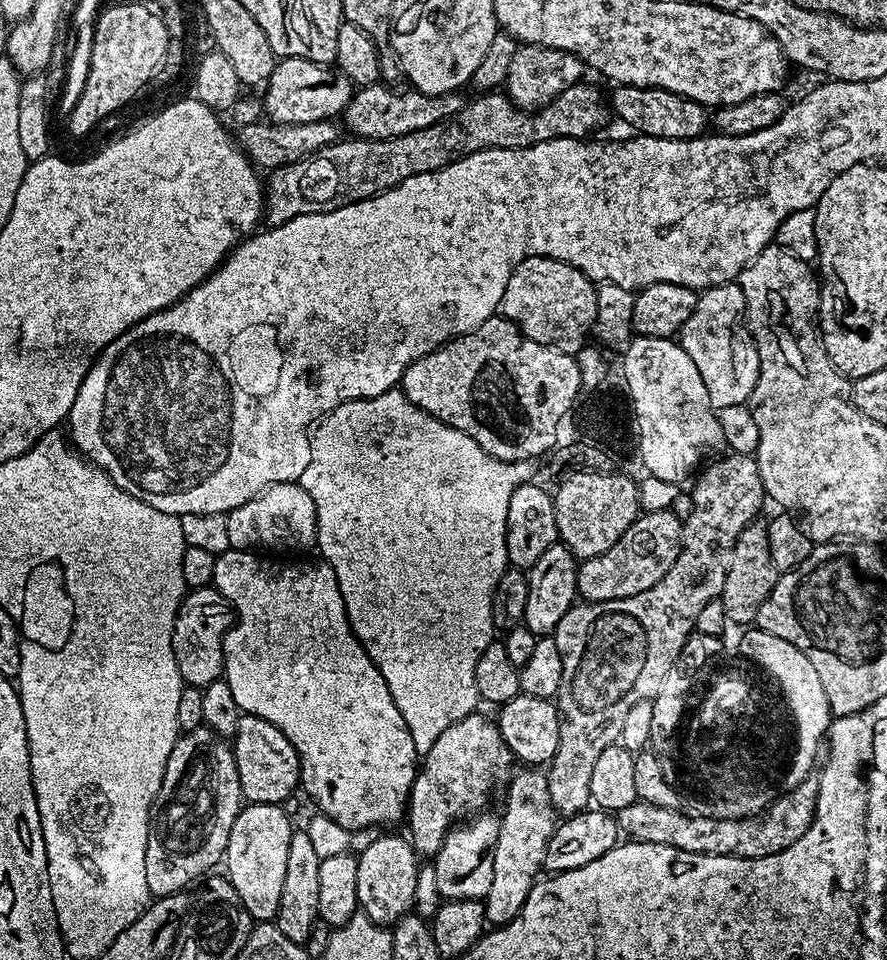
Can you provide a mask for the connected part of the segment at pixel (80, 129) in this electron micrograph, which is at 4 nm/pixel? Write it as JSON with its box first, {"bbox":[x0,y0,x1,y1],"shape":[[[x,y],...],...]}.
{"bbox":[66,4,170,136],"shape":[[[116,4],[105,7],[97,18],[89,74],[81,97],[66,117],[68,128],[76,136],[84,136],[107,116],[124,108],[159,73],[164,45],[169,42],[170,28],[161,28],[157,15],[144,4]]]}

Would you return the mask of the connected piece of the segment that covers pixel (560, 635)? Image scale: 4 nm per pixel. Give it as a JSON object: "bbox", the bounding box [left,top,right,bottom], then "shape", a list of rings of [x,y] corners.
{"bbox":[546,455,766,817],"shape":[[[721,455],[713,459],[695,480],[692,509],[682,520],[680,553],[666,578],[650,586],[650,590],[642,590],[642,594],[634,594],[630,598],[593,604],[577,602],[562,622],[558,622],[554,635],[562,653],[562,682],[554,703],[560,712],[560,741],[552,763],[546,768],[550,802],[557,817],[574,816],[589,807],[592,799],[590,777],[594,775],[598,754],[602,754],[606,746],[619,741],[622,721],[634,702],[651,701],[656,697],[666,674],[670,674],[670,666],[674,666],[674,658],[678,658],[686,638],[692,635],[698,613],[704,609],[706,602],[719,597],[726,582],[726,570],[730,570],[730,558],[734,542],[738,542],[738,534],[742,534],[744,527],[761,515],[760,507],[766,504],[762,478],[752,456]]]}

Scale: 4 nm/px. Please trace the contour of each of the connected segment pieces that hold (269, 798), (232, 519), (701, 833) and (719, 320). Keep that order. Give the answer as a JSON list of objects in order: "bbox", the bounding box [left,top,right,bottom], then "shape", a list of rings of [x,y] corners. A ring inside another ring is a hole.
[{"bbox":[232,715,300,805],"shape":[[[241,715],[232,753],[238,766],[240,794],[247,803],[281,805],[288,795],[297,791],[300,784],[300,759],[278,726],[270,726],[270,722],[257,716]]]},{"bbox":[226,482,316,554],"shape":[[[293,482],[291,484],[271,484],[268,489],[261,492],[259,496],[256,496],[250,502],[246,502],[242,506],[238,506],[232,512],[227,513],[226,529],[229,535],[230,548],[243,548],[245,550],[263,550],[268,554],[284,554],[280,552],[300,552],[296,554],[304,554],[307,548],[310,550],[316,548],[316,507],[314,506],[314,498],[310,498],[310,494],[306,494],[306,490],[299,482]]]},{"bbox":[615,775,817,858],"shape":[[[815,775],[807,776],[785,796],[779,796],[773,804],[769,804],[759,816],[748,816],[745,820],[715,820],[709,816],[689,814],[680,808],[654,806],[636,799],[630,806],[615,813],[616,825],[629,841],[674,846],[690,854],[766,858],[766,854],[778,854],[778,850],[786,850],[786,846],[798,842],[798,838],[806,834],[812,824],[812,813],[816,810],[817,783]]]},{"bbox":[678,282,758,410],"shape":[[[729,282],[713,288],[703,289],[697,295],[694,314],[686,318],[678,333],[678,342],[686,354],[698,366],[706,394],[710,394],[712,407],[719,410],[726,406],[747,404],[758,382],[758,350],[748,330],[744,315],[746,298],[739,283]]]}]

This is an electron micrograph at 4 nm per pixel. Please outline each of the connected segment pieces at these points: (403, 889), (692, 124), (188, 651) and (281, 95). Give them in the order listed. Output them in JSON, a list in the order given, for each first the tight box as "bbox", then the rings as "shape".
[{"bbox":[356,834,418,925],"shape":[[[381,834],[356,856],[358,862],[359,911],[376,924],[395,925],[414,908],[414,886],[418,886],[418,857],[411,839]]]},{"bbox":[610,86,710,140],"shape":[[[616,86],[610,92],[610,108],[620,120],[625,120],[633,133],[654,138],[671,140],[692,140],[705,135],[710,124],[710,116],[705,105],[694,102],[682,94],[674,94],[665,88],[630,88]]]},{"bbox":[172,587,234,686],"shape":[[[214,587],[193,588],[180,603],[174,622],[172,645],[180,677],[185,685],[203,686],[224,675],[224,636],[234,623],[232,605]]]},{"bbox":[264,56,354,124],"shape":[[[286,56],[276,61],[274,74],[270,74],[264,92],[267,119],[274,124],[296,124],[332,120],[343,113],[350,102],[354,86],[335,67],[315,64],[306,58]]]}]

